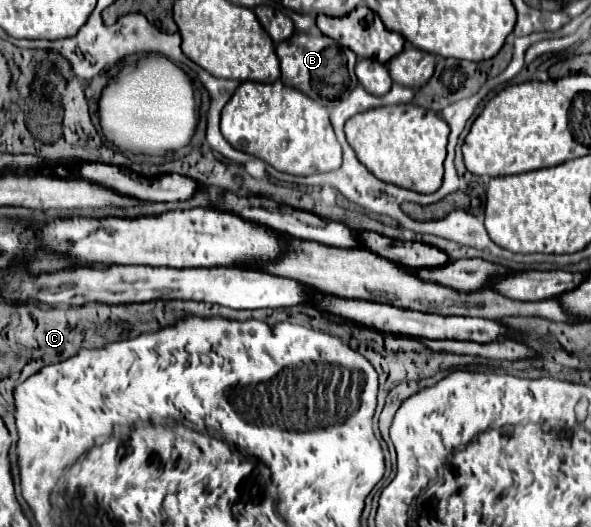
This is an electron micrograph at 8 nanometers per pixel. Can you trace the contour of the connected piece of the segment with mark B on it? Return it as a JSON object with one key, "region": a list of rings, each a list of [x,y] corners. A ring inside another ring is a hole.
{"region":[[[316,23],[310,32],[294,32],[288,40],[276,44],[276,54],[280,58],[282,84],[292,86],[316,102],[322,102],[328,108],[334,108],[344,92],[352,88],[352,76],[346,68],[346,56],[340,54],[340,46],[323,35]]]}

